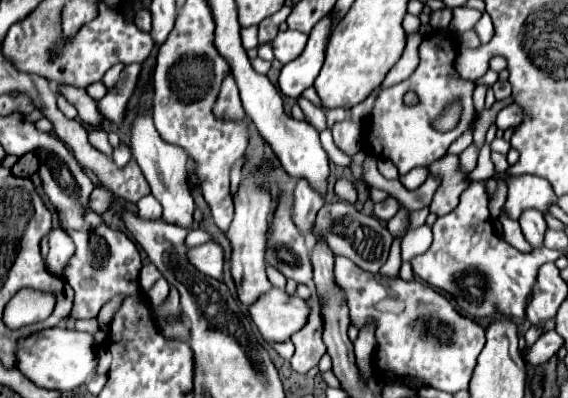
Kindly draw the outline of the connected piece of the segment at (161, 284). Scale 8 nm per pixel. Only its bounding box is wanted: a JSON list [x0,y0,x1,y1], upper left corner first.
[145,278,169,314]

